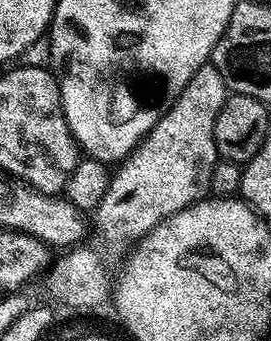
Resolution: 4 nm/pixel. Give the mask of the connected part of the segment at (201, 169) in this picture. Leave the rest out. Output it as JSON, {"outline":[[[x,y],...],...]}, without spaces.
{"outline":[[[213,65],[197,68],[193,80],[185,84],[185,88],[175,97],[175,101],[159,117],[159,123],[147,134],[146,138],[123,159],[119,171],[111,174],[111,183],[107,186],[101,204],[93,212],[95,226],[99,234],[107,242],[138,243],[146,238],[147,233],[157,228],[169,216],[189,208],[200,201],[210,188],[210,177],[220,157],[217,144],[213,140],[213,124],[217,124],[217,112],[225,104],[229,91],[221,72]]]}

